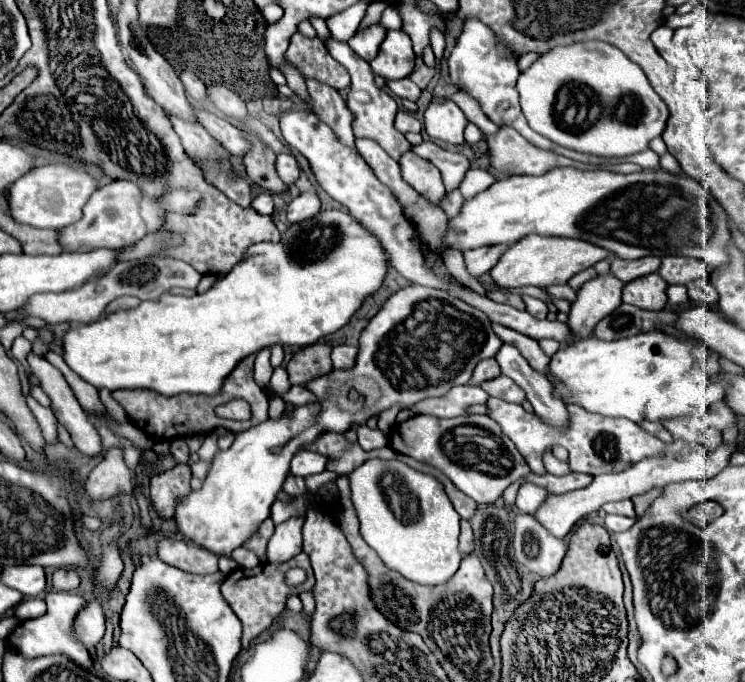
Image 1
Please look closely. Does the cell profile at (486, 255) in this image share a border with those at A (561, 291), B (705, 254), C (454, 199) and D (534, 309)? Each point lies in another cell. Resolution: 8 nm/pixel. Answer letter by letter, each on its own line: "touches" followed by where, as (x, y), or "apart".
A: apart
B: touches (487, 245)
C: apart
D: apart

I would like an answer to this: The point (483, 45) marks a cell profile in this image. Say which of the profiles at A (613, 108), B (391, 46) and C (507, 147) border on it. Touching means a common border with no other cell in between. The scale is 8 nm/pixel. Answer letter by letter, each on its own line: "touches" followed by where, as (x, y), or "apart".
A: touches (551, 139)
B: apart
C: touches (543, 148)

